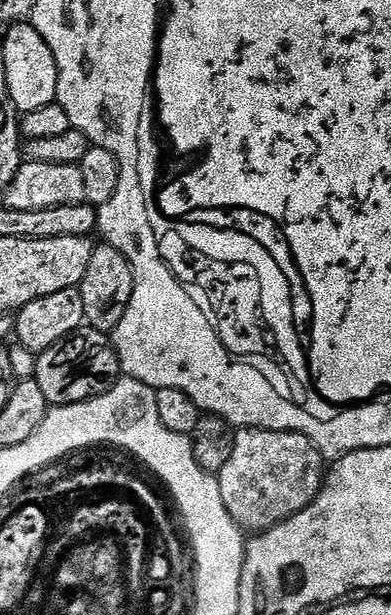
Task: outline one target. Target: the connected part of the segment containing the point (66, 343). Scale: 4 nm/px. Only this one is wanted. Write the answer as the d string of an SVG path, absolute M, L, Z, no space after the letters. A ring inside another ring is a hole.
M86 325L45 349L35 361L34 379L41 385L41 393L45 393L45 401L51 407L77 405L95 399L114 387L120 378L119 355L114 342L104 332Z

